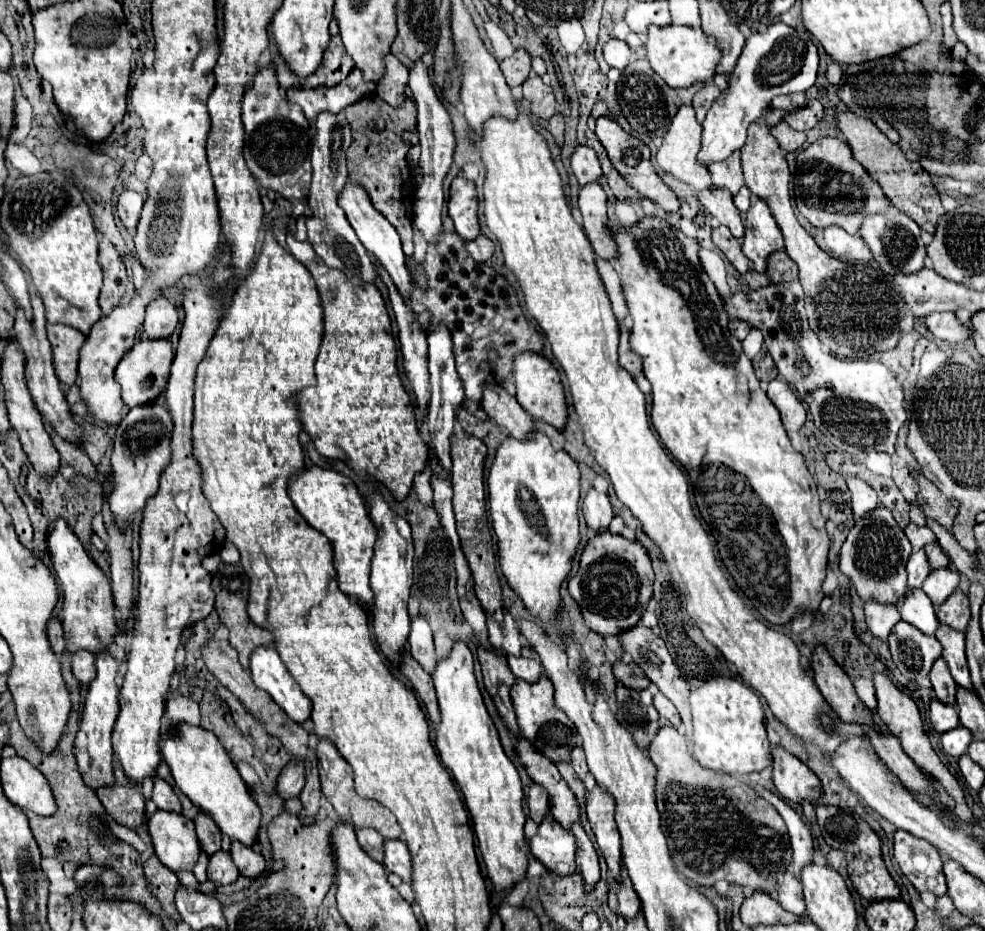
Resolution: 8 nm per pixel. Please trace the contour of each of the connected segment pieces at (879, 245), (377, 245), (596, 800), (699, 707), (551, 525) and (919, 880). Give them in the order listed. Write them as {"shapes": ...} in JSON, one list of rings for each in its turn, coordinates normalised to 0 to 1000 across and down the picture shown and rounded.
{"shapes":[[[[899,226],[899,230],[887,230],[879,234],[879,238],[873,245],[873,253],[887,273],[887,279],[895,288],[897,294],[928,294],[938,288],[938,277],[940,277],[940,262],[934,256],[934,245],[928,236],[924,236],[920,230],[914,226]]],[[[353,195],[351,204],[345,208],[343,219],[351,228],[351,234],[357,241],[357,245],[361,247],[361,251],[363,251],[365,260],[370,262],[370,266],[388,284],[388,288],[396,294],[398,303],[402,305],[406,318],[414,324],[416,318],[418,318],[418,307],[416,307],[418,299],[416,299],[416,290],[412,286],[412,273],[408,271],[408,262],[406,262],[406,253],[402,249],[402,245],[388,230],[384,230],[384,226],[380,226],[374,208],[370,204],[365,204],[365,200],[359,200],[359,198]]],[[[607,844],[601,851],[597,851],[595,872],[601,894],[605,896],[605,904],[615,922],[619,939],[623,941],[623,945],[629,945],[627,941],[629,941],[631,922],[629,922],[629,896],[623,883],[623,868],[625,868],[623,859],[619,859],[619,855]]],[[[729,726],[701,745],[701,760],[705,786],[698,806],[711,823],[749,834],[772,829],[784,821],[782,797],[776,782],[776,763],[763,739],[743,728]]],[[[540,462],[532,473],[516,468],[504,483],[502,498],[495,511],[495,535],[497,535],[497,554],[499,565],[506,576],[508,591],[508,610],[520,629],[520,634],[532,644],[534,653],[546,660],[552,668],[560,666],[566,649],[569,649],[569,627],[579,614],[581,599],[585,595],[585,586],[589,582],[587,576],[587,537],[589,537],[589,507],[585,496],[573,485],[562,483],[558,470]]],[[[912,892],[908,896],[908,922],[918,941],[934,960],[946,958],[954,965],[962,958],[956,937],[956,922],[950,913],[944,913],[940,904],[932,904],[932,900],[924,900],[924,896]]]]}

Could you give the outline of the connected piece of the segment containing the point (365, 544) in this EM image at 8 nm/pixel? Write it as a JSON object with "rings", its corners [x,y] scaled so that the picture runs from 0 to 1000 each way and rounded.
{"rings":[[[315,503],[305,511],[298,511],[292,520],[292,531],[305,550],[305,554],[323,571],[327,571],[339,589],[339,608],[343,617],[343,629],[349,638],[380,649],[380,636],[376,632],[376,604],[380,595],[380,584],[384,580],[384,567],[376,559],[372,541],[355,513],[339,505]]]}

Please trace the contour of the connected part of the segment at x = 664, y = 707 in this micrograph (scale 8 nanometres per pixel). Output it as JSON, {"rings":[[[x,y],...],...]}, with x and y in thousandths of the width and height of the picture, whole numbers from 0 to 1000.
{"rings":[[[666,745],[664,748],[664,758],[666,758],[666,763],[670,765],[670,769],[672,771],[676,771],[684,782],[688,782],[690,780],[690,769],[688,769],[688,763],[684,763],[684,756],[674,748],[674,745]]]}

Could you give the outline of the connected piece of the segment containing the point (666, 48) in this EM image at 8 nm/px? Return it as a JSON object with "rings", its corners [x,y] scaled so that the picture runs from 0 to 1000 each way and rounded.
{"rings":[[[660,28],[654,49],[662,75],[682,95],[696,95],[705,88],[719,88],[727,79],[727,71],[731,64],[725,41],[719,41],[711,30],[701,28]]]}

